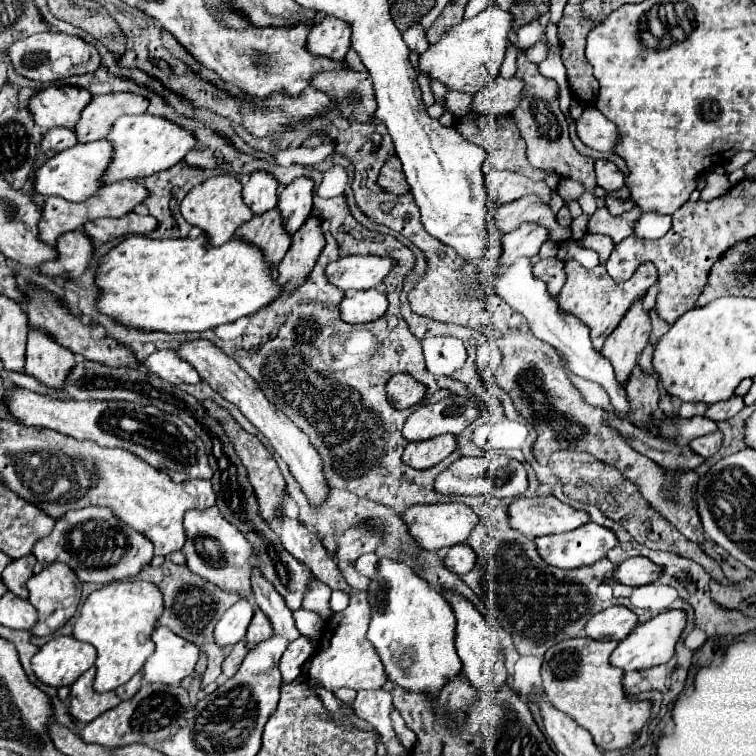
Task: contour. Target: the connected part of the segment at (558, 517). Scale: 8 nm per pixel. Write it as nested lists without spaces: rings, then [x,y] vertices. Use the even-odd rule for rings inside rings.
[[[520,496],[508,506],[510,528],[528,538],[570,532],[586,522],[588,514],[566,506],[554,496]]]

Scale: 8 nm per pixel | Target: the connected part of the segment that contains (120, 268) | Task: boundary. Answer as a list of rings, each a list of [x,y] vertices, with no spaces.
[[[136,234],[126,236],[98,260],[94,282],[98,286],[96,308],[100,314],[112,318],[116,324],[122,324],[126,328],[168,334],[212,330],[220,324],[228,324],[258,312],[274,296],[280,294],[280,286],[276,286],[274,276],[268,274],[268,270],[264,270],[264,262],[260,262],[260,254],[256,254],[252,246],[240,246],[240,242],[232,238],[230,242],[218,248],[212,248],[208,246],[208,238],[204,234],[200,234],[194,240],[154,240],[150,236]]]

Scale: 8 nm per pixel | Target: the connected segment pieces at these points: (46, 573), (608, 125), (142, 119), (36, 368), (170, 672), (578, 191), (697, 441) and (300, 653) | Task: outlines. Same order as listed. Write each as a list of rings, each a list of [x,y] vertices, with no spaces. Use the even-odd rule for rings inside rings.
[[[54,562],[48,568],[44,568],[40,574],[34,574],[28,580],[28,602],[36,608],[38,612],[38,622],[28,630],[32,636],[40,638],[40,636],[48,636],[54,634],[58,628],[62,628],[66,624],[68,618],[72,618],[72,614],[76,612],[78,604],[80,604],[80,592],[82,592],[82,582],[76,578],[76,574],[72,574],[72,570],[68,566],[64,566],[62,562]]]
[[[596,108],[582,112],[576,120],[576,134],[584,146],[598,152],[612,152],[612,146],[616,146],[616,124],[604,118]]]
[[[152,114],[118,118],[106,138],[114,146],[112,160],[106,172],[102,174],[102,182],[106,184],[118,182],[118,180],[138,180],[138,178],[146,178],[156,172],[168,170],[170,166],[178,164],[196,144],[196,138],[190,132],[182,130],[174,122],[168,122],[166,118],[152,116]]]
[[[28,332],[26,346],[26,374],[34,376],[48,388],[64,388],[70,370],[76,366],[76,356],[64,346],[58,346],[40,332]]]
[[[156,626],[150,638],[154,642],[154,654],[142,668],[146,682],[178,684],[192,674],[198,660],[198,646],[192,646],[192,642],[172,634],[164,626]]]
[[[567,178],[567,180],[561,180],[558,185],[558,192],[564,202],[571,200],[578,201],[584,193],[584,190],[584,187],[579,182],[570,178]]]
[[[718,430],[718,432],[714,432],[714,434],[698,436],[698,438],[694,438],[688,446],[690,446],[690,450],[692,450],[694,454],[698,454],[698,456],[702,456],[702,458],[710,458],[710,456],[714,456],[714,454],[720,450],[720,446],[722,446],[722,432]]]
[[[300,636],[296,642],[292,642],[288,646],[288,650],[282,654],[280,666],[278,666],[280,674],[282,674],[282,684],[292,682],[302,672],[302,666],[310,658],[312,650],[314,648],[310,646],[310,642],[304,636]]]

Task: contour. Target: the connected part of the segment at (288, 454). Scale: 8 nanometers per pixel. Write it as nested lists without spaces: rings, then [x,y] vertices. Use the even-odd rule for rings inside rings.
[[[208,340],[186,342],[176,352],[180,352],[180,356],[196,368],[196,372],[200,374],[200,378],[206,380],[212,390],[216,390],[228,402],[236,404],[240,408],[240,412],[268,438],[268,442],[274,448],[274,452],[288,464],[292,476],[300,484],[300,488],[306,494],[310,506],[318,508],[328,498],[330,488],[328,488],[328,482],[326,482],[324,472],[322,472],[322,458],[318,456],[318,452],[314,450],[314,446],[308,442],[308,436],[304,432],[300,432],[296,426],[292,426],[292,422],[288,422],[288,418],[284,418],[284,414],[280,414],[280,410],[276,410],[264,398],[264,394],[260,392],[260,388],[256,386],[256,382],[252,382],[252,378],[238,366],[238,362],[234,358],[226,356],[212,342],[208,342]]]

